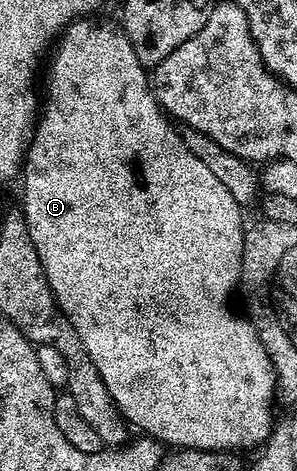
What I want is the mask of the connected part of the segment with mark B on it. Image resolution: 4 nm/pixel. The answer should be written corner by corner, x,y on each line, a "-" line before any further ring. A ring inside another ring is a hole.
82,17
61,32
48,60
49,76
45,79
45,87
43,79
43,102
39,107
37,125
33,128
33,142
25,152
25,188
21,191
20,204
35,253
39,253
43,273
47,273
47,281
59,309
67,321
71,321
75,333
79,333
79,341
83,341
87,357
91,357
95,369
99,369
99,377
103,377
103,385
107,385
115,405
136,430
137,427
141,430
138,432
156,439
162,445
170,443
168,446
173,449
190,447
237,453
242,450
240,447
260,448
275,426
273,399
277,377
273,373
269,354
265,352
265,346
259,341
257,331
248,318
236,319
229,308
229,298
232,295
234,298
241,274
243,241
247,230
246,224
241,224
243,207
235,201
230,190
191,153
182,132
161,110
160,103
153,95
147,69
139,57
135,57
135,49
131,49
131,41
124,30
118,24
116,27
113,23
93,18
97,17

